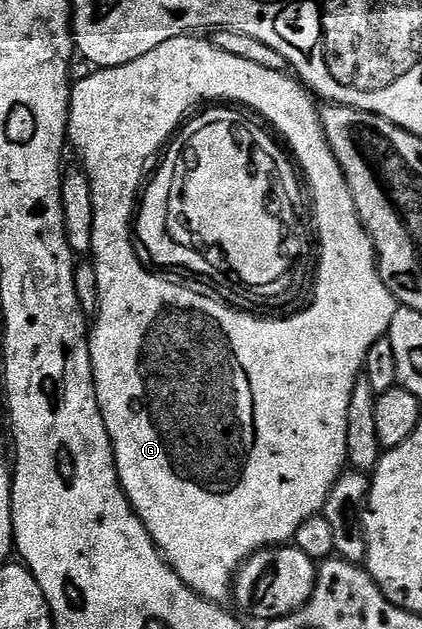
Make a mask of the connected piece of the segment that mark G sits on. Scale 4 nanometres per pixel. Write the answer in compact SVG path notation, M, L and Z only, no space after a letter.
M198 34L177 36L168 42L160 42L160 46L148 50L148 54L124 66L99 68L91 73L91 76L84 77L79 84L77 81L70 89L68 144L71 149L75 148L78 151L83 164L81 167L92 186L92 210L94 211L92 263L98 283L98 315L89 333L90 357L94 367L94 385L98 395L98 405L114 451L114 469L118 472L118 480L122 484L130 507L140 518L140 522L144 522L158 551L161 552L172 571L182 579L182 583L186 584L196 595L203 596L208 601L226 602L224 600L231 599L232 585L238 569L251 556L266 550L262 548L273 549L275 546L282 546L293 541L300 526L304 526L313 516L319 515L325 509L326 499L332 486L338 481L348 464L346 458L348 402L352 402L354 384L363 375L368 350L372 350L374 343L389 333L392 318L398 313L400 305L380 278L378 258L374 254L374 243L360 222L356 202L352 198L352 190L348 190L348 182L344 178L344 170L340 170L340 162L336 162L336 154L332 154L332 146L328 146L319 105L315 97L293 75L268 70L268 66L256 66L256 62L248 62L244 58L236 58L236 54L216 50L216 46L212 46L209 39Z

